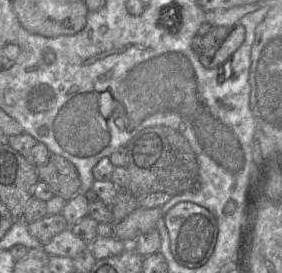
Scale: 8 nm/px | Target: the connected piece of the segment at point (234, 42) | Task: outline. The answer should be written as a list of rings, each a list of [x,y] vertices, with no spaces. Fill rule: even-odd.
[[[239,23],[231,26],[229,33],[219,44],[199,55],[201,64],[207,69],[219,68],[219,71],[227,72],[224,64],[231,60],[231,56],[242,45],[244,38],[244,26]]]

